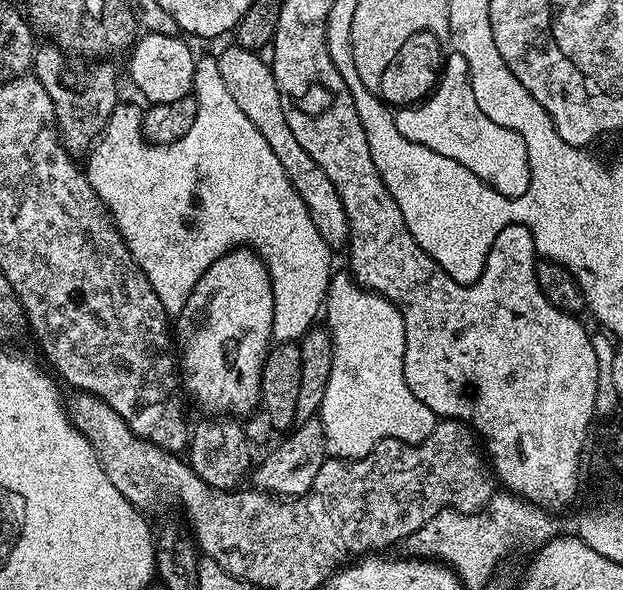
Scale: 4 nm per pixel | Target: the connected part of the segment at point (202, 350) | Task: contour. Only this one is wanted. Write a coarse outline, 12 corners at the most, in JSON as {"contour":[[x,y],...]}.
{"contour":[[248,247],[173,320],[181,388],[207,414],[260,407],[273,286]]}

